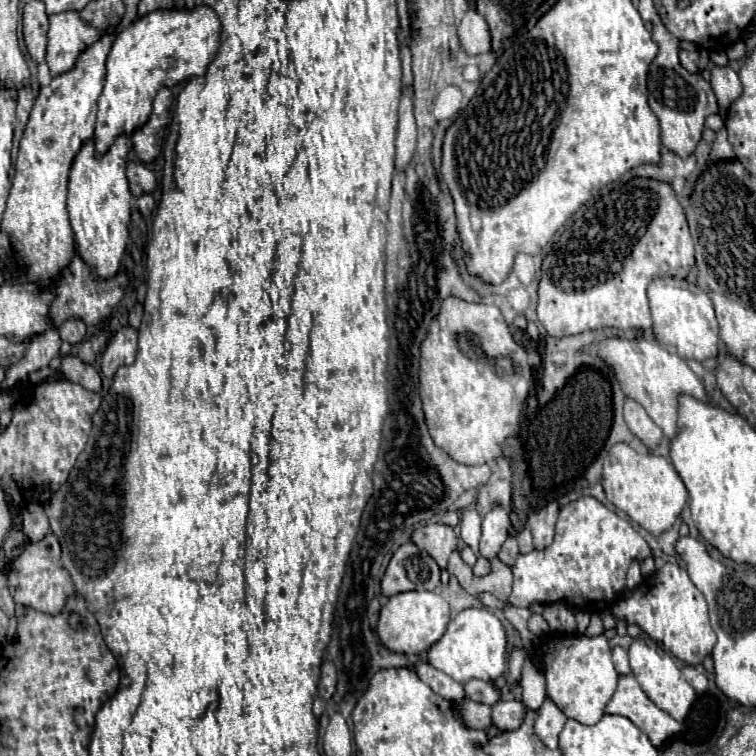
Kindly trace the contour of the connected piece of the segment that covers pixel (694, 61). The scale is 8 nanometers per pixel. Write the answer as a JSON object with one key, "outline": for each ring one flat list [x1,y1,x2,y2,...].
{"outline":[[682,50,680,52,680,62,682,62,682,66,688,70,688,72,698,72,698,62,700,62,700,56,698,56,698,52,696,50]]}

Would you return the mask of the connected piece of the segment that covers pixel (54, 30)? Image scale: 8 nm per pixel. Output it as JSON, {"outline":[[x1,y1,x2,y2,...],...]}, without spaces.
{"outline":[[60,12,50,16,50,30,48,30,48,54,46,62,50,66,50,74,58,76,68,72,78,54,96,42,104,30,96,30,86,26,78,12]]}

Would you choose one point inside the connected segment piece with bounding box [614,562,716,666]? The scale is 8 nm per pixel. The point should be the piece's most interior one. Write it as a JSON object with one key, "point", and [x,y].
{"point":[667,606]}

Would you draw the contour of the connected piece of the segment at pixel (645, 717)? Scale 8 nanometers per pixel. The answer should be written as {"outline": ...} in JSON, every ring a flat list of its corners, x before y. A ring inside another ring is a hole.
{"outline":[[632,674,620,676,618,688,612,696,612,700,606,706,608,714,618,714,630,718,646,736,650,742,660,748,664,740,678,734,682,730,682,724,676,722,668,712,660,710,640,688,636,678]]}

